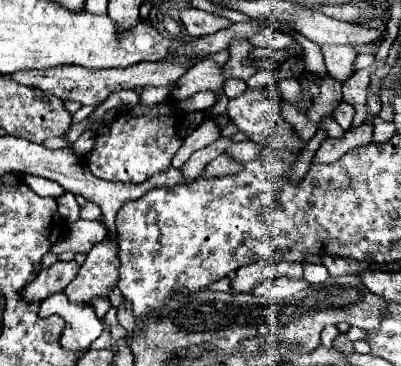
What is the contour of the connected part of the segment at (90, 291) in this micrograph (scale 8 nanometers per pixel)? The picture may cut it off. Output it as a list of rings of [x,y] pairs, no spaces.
[[[101,241],[81,265],[77,277],[67,285],[65,295],[73,303],[91,303],[95,297],[107,297],[119,281],[117,241]]]

